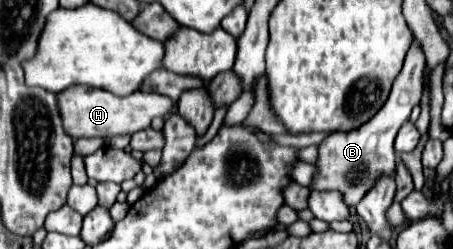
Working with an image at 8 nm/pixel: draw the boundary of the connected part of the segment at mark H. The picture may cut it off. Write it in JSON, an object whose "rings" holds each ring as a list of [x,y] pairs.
{"rings":[[[71,86],[65,92],[57,94],[61,118],[65,132],[77,138],[107,138],[117,134],[135,134],[151,126],[153,118],[165,118],[173,112],[175,102],[169,96],[161,96],[157,92],[133,92],[129,96],[117,96],[107,90],[91,88],[91,86]]]}

